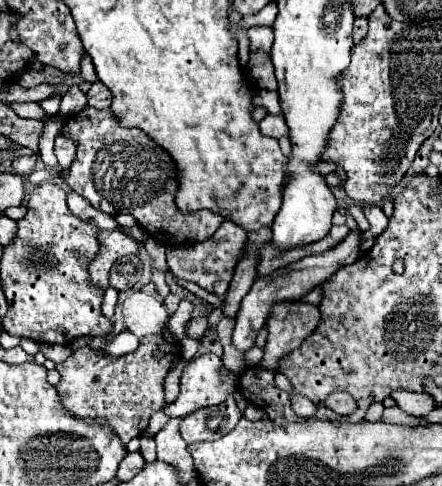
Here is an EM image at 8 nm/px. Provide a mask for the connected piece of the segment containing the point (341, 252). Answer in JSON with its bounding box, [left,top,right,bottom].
[232,230,360,354]

